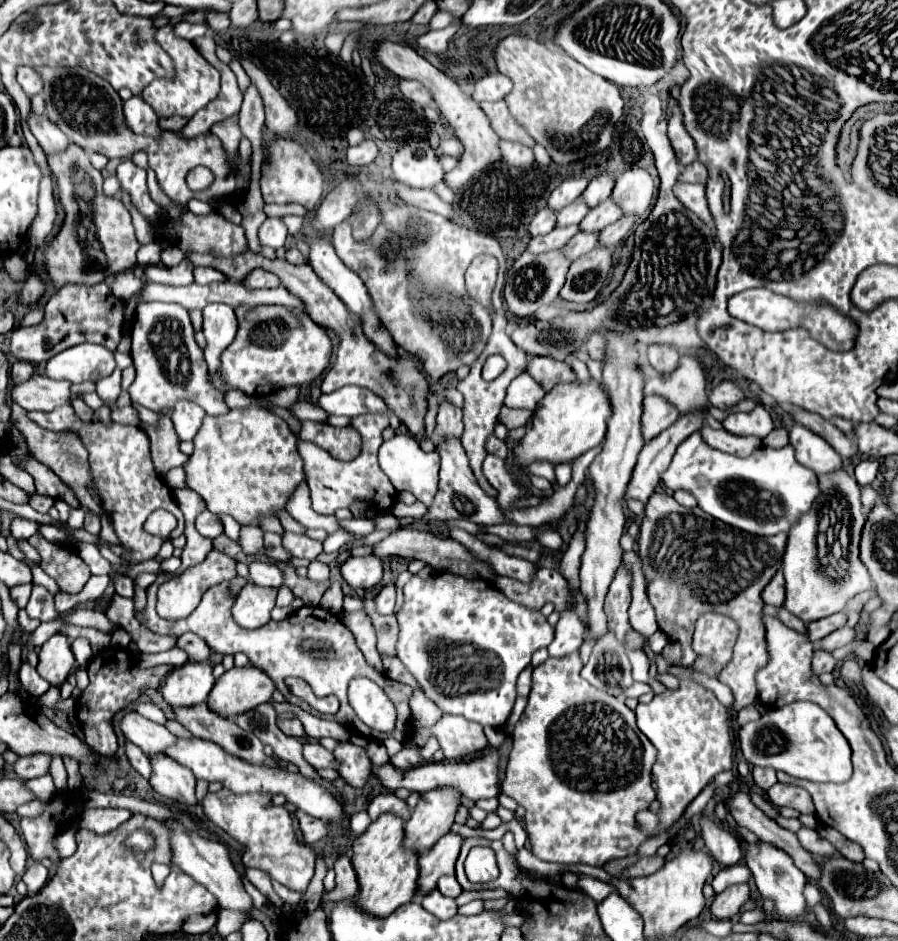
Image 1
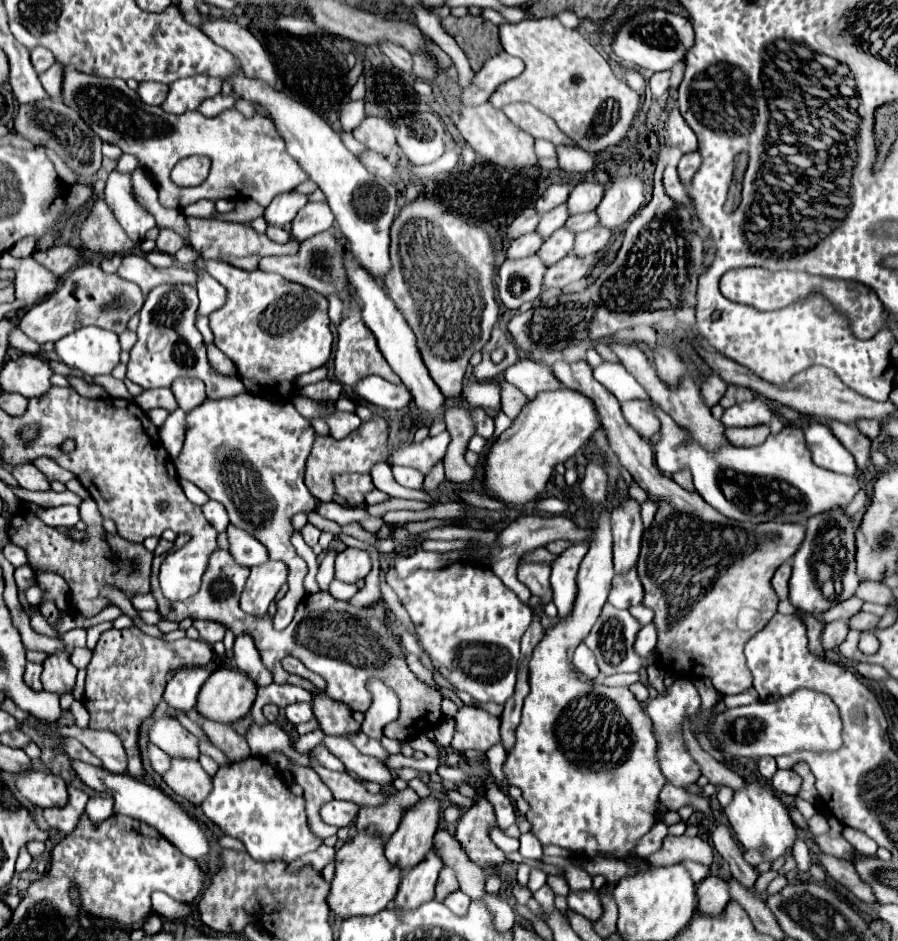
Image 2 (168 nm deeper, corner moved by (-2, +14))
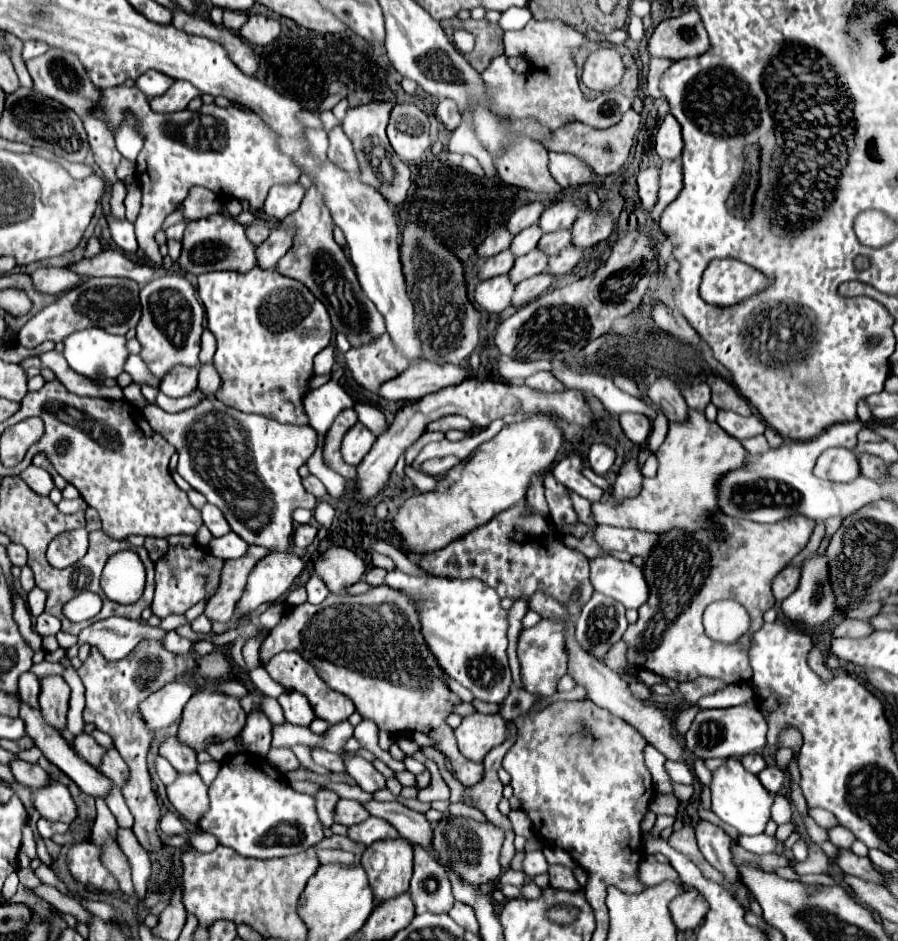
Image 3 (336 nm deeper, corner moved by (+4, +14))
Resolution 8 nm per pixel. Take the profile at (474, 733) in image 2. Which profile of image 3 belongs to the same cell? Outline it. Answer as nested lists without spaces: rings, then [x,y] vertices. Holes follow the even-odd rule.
[[[472,714],[462,720],[462,724],[454,730],[460,752],[474,760],[482,762],[484,756],[504,740],[508,740],[510,730],[506,720],[500,714]]]

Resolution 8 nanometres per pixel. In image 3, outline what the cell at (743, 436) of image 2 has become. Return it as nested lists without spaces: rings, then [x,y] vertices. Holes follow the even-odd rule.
[[[754,436],[754,438],[746,438],[746,440],[742,440],[742,446],[744,446],[744,448],[746,448],[746,450],[748,450],[750,454],[766,452],[766,448],[770,448],[764,436]]]

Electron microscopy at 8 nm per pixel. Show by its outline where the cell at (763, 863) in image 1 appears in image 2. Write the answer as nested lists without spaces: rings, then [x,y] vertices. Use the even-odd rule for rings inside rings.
[[[748,782],[744,790],[734,794],[734,800],[726,806],[726,816],[730,820],[730,826],[738,838],[738,842],[746,850],[758,850],[770,864],[778,862],[780,858],[790,858],[790,852],[796,842],[796,826],[790,820],[788,808],[766,788],[760,784]]]

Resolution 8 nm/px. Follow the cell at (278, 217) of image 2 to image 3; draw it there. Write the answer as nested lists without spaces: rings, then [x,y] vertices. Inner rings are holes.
[[[280,184],[280,186],[274,186],[270,188],[270,194],[266,198],[266,204],[264,204],[264,212],[268,216],[268,220],[272,222],[278,222],[278,220],[284,220],[288,214],[296,212],[302,198],[304,198],[304,186],[302,184]]]

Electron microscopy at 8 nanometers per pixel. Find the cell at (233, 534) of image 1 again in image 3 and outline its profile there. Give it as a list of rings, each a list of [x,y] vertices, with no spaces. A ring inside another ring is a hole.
[[[228,532],[222,538],[212,538],[208,544],[208,552],[222,560],[240,558],[246,554],[246,550],[248,550],[248,544],[240,536],[234,536],[234,532]]]

